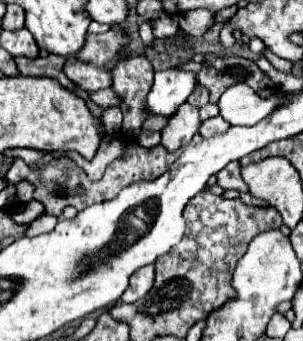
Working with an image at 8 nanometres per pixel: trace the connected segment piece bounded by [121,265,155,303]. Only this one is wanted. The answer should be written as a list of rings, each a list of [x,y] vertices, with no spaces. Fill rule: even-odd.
[[[153,265],[137,269],[137,273],[133,273],[133,277],[129,279],[129,287],[123,293],[121,301],[123,303],[135,303],[141,297],[145,297],[149,293],[149,289],[153,287],[153,277],[155,277],[155,267]]]

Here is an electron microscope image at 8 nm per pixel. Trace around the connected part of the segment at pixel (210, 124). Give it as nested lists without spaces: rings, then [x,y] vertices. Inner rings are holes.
[[[217,115],[217,117],[211,117],[211,119],[203,121],[203,123],[201,123],[199,133],[207,139],[207,137],[215,137],[215,135],[227,133],[227,129],[229,129],[229,127],[231,127],[231,125],[229,125],[221,115]]]

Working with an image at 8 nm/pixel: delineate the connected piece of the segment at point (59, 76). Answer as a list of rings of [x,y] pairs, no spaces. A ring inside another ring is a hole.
[[[53,55],[35,57],[35,59],[15,57],[15,65],[17,65],[17,69],[19,69],[21,75],[29,75],[29,77],[53,77],[63,87],[69,87],[73,91],[73,83],[63,73],[63,63],[65,63],[63,57],[53,57]]]

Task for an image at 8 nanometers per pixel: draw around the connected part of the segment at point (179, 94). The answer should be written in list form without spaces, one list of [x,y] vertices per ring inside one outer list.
[[[165,69],[155,73],[155,81],[151,87],[151,93],[147,95],[147,105],[151,113],[169,117],[177,111],[181,103],[187,101],[187,97],[193,93],[197,83],[197,73],[185,71],[185,69]]]

